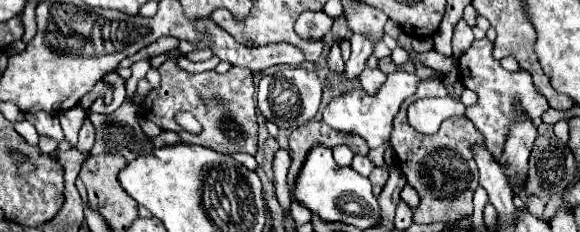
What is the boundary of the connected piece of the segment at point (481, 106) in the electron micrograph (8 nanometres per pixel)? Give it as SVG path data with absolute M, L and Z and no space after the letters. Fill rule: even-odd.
M488 39L474 41L472 47L458 59L458 67L460 67L462 83L478 95L478 101L466 107L466 117L482 133L488 151L492 151L492 155L500 159L500 151L504 147L504 135L508 135L508 127L514 122L520 110L526 115L532 115L532 119L536 119L548 111L548 101L542 95L536 95L532 75L528 71L502 69L502 65L494 59L492 49L494 45Z

